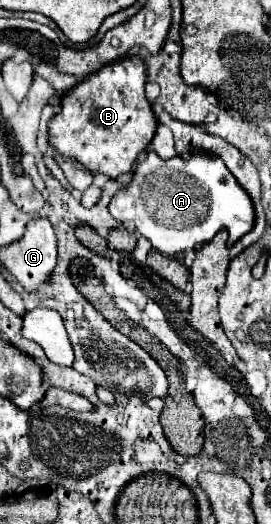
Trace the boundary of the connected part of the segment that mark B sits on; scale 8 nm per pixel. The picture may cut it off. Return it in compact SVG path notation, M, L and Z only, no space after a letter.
M139 56L113 60L91 72L83 82L65 92L61 112L49 120L49 144L61 154L77 160L93 174L117 178L131 172L137 156L149 146L157 130L151 104L145 98L145 64Z

